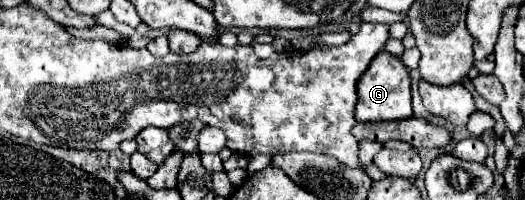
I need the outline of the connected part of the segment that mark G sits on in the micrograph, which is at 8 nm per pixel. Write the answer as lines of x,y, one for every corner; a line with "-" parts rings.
380,51
364,75
360,77
358,85
358,101
356,101
356,121
402,121
404,117
412,115
412,103
410,103
410,73
406,65
386,53

